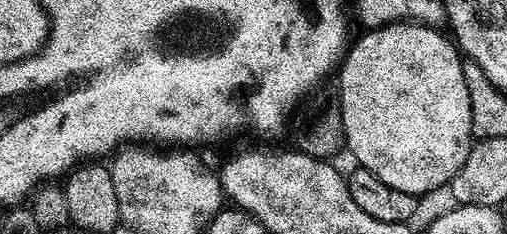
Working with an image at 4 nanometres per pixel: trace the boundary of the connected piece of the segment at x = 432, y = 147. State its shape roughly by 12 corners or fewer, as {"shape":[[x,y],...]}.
{"shape":[[440,28],[362,32],[339,66],[348,152],[444,190],[473,146]]}

